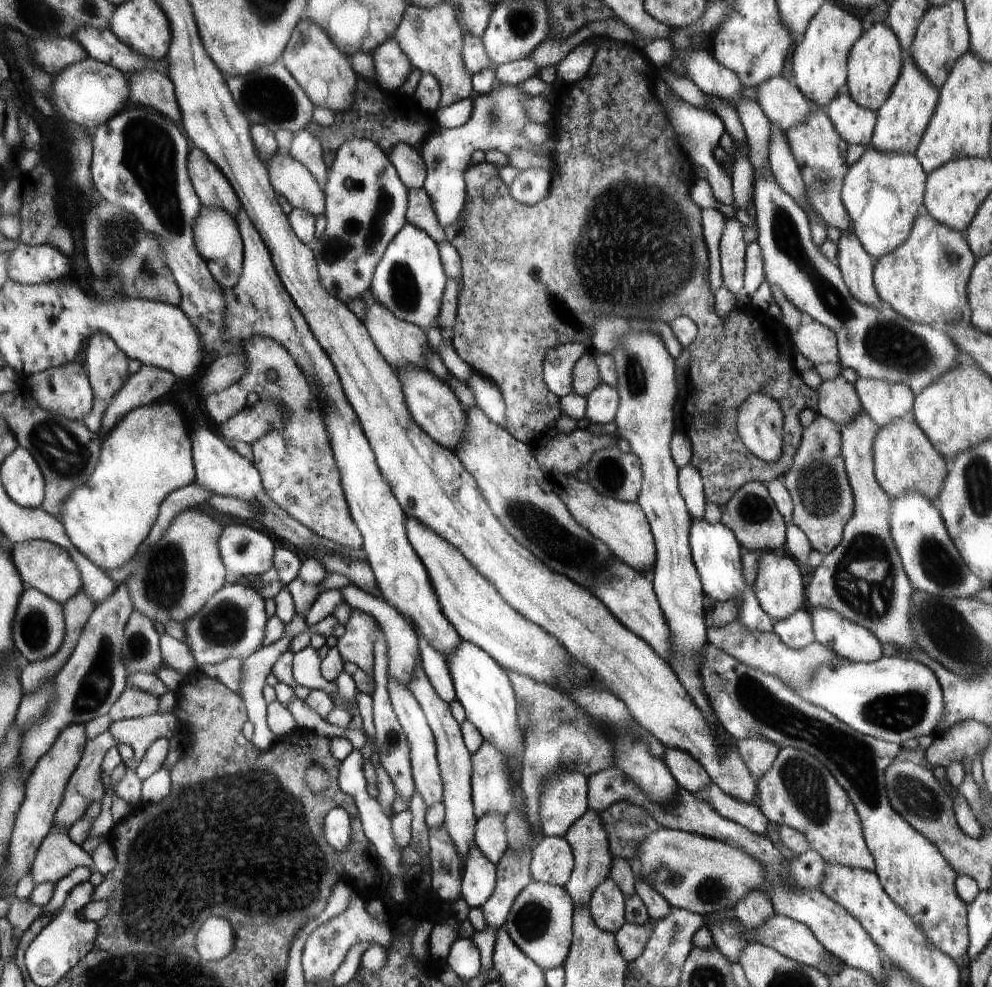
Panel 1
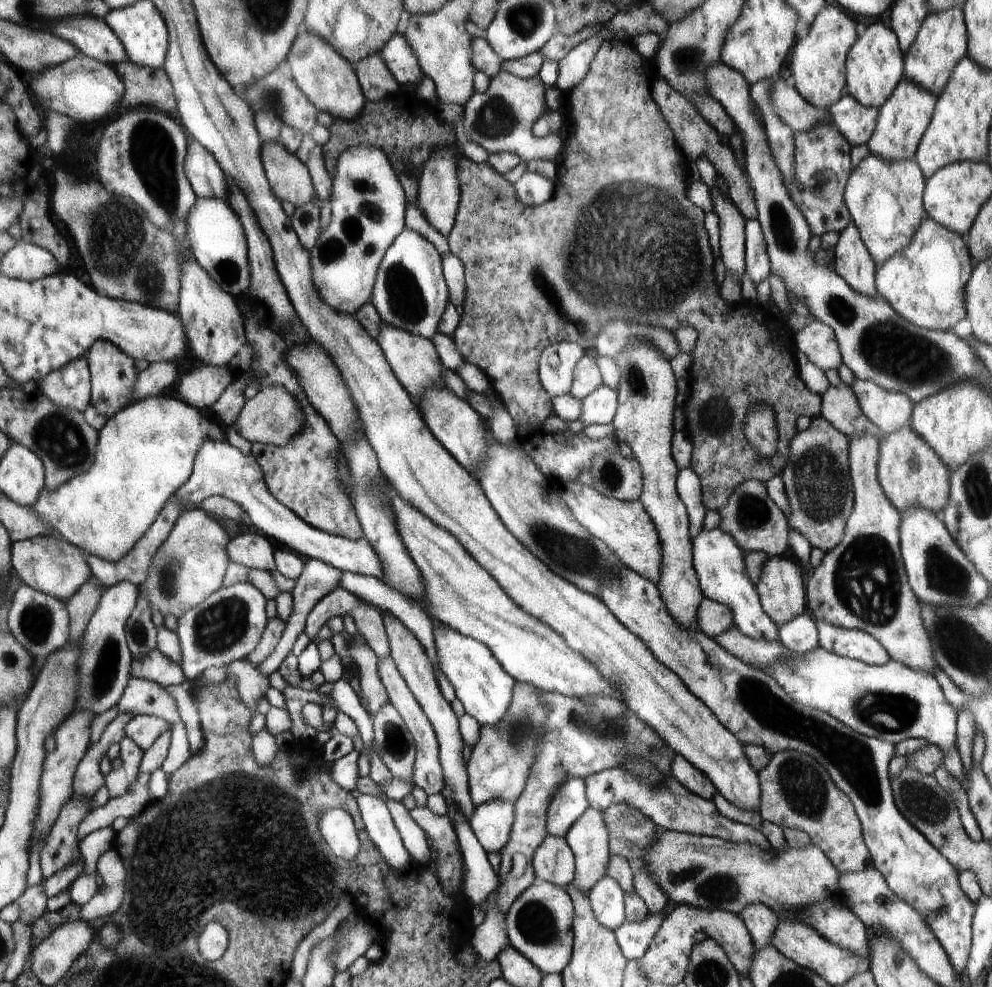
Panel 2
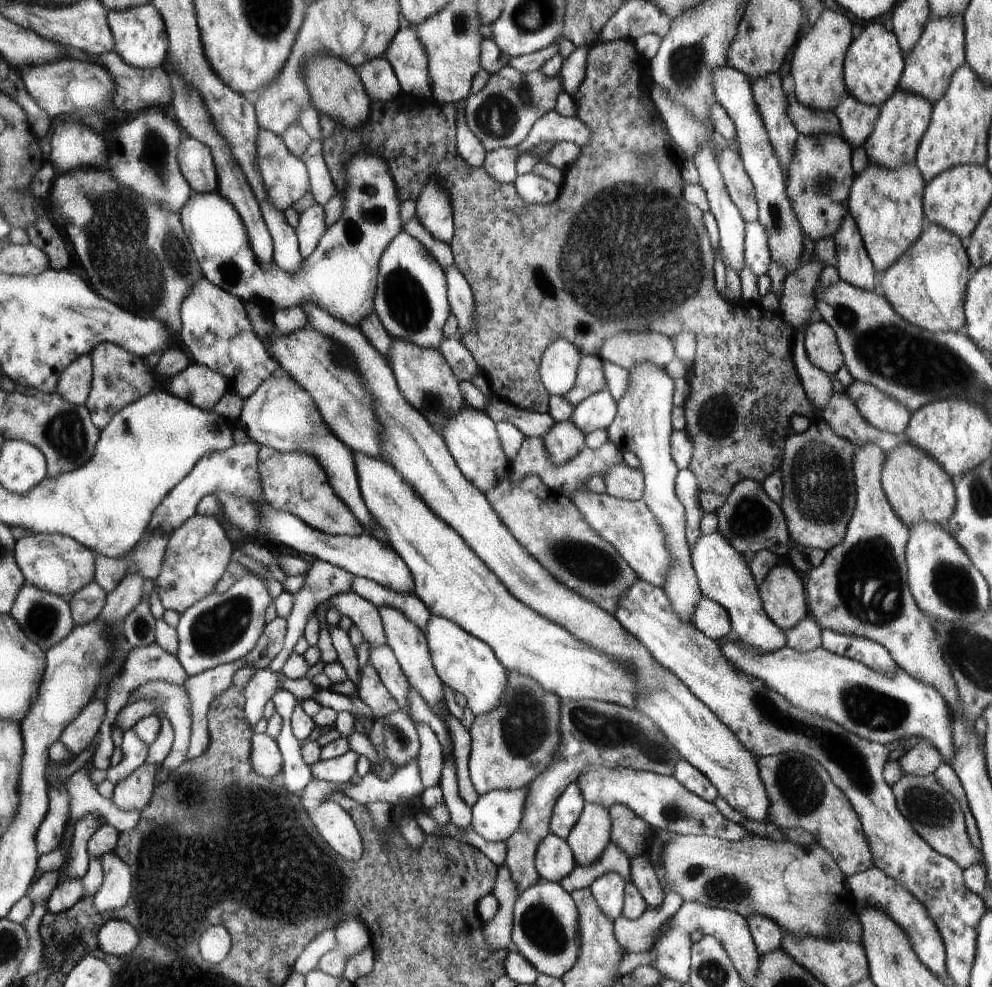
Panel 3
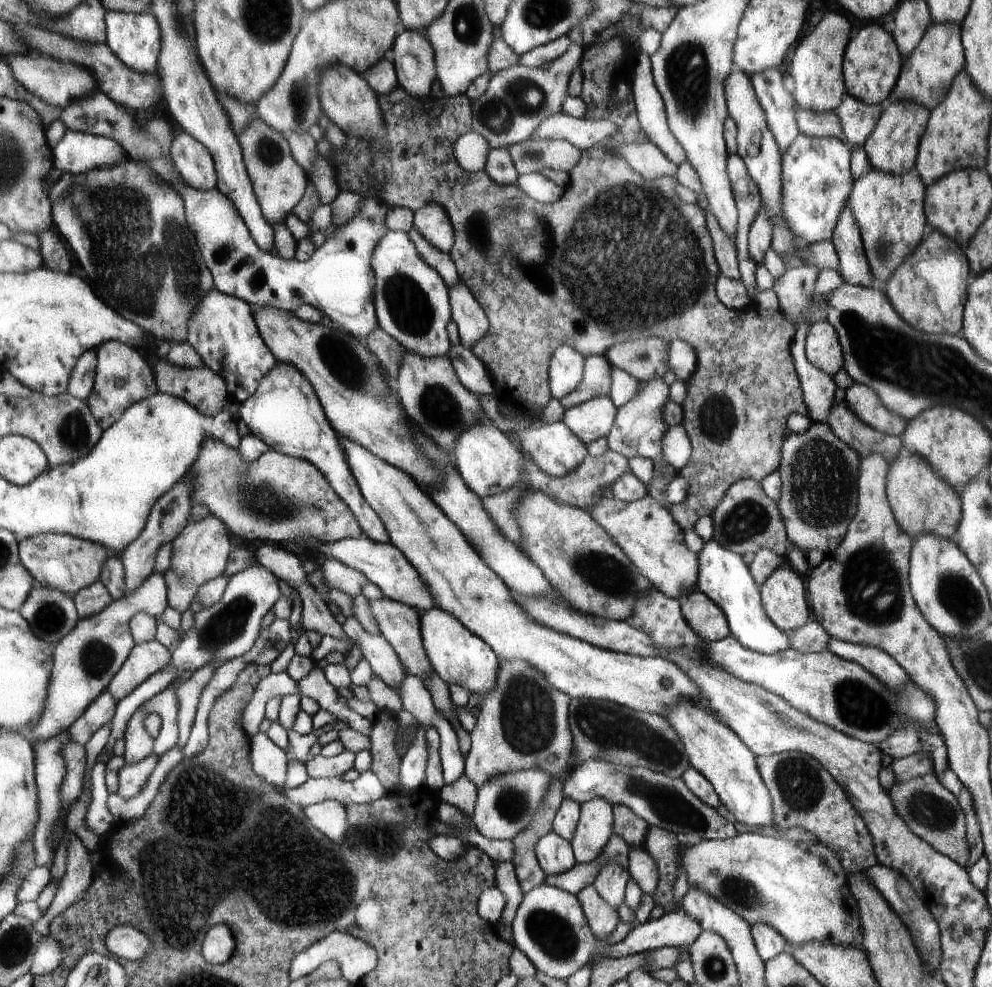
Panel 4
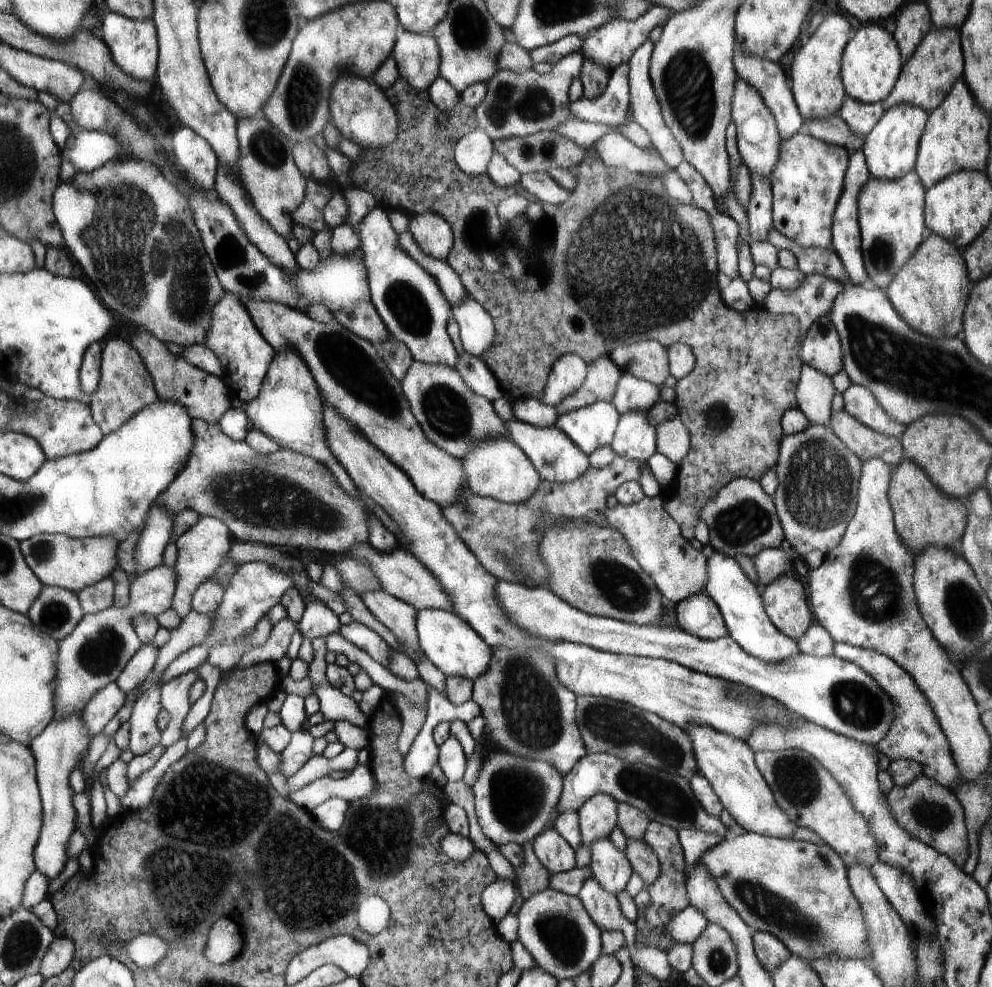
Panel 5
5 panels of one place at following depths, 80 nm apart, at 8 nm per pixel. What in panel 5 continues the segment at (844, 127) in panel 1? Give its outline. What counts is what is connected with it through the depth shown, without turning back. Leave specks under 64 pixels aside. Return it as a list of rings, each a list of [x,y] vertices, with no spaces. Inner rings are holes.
[[[850,97],[837,116],[846,121],[855,135],[865,138],[880,122],[885,111],[883,103],[866,104]]]

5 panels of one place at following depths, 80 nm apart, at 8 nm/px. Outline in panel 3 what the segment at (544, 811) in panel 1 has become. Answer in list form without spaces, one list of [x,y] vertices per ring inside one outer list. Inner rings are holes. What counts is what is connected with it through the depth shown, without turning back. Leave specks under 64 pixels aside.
[[[569,784],[554,807],[552,818],[549,822],[552,832],[556,836],[567,839],[585,804],[579,784]]]

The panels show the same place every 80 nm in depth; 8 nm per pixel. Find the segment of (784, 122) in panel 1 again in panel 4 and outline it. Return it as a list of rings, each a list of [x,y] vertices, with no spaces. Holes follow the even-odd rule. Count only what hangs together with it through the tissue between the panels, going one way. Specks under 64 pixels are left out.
[[[795,106],[799,132],[809,137],[830,137],[845,142],[845,131],[835,111],[819,113],[803,111]]]

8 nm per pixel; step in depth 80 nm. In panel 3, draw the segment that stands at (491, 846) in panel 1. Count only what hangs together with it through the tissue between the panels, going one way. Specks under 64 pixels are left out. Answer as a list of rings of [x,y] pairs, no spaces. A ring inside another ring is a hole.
[[[532,783],[480,795],[471,808],[472,828],[485,841],[506,843],[521,826]]]

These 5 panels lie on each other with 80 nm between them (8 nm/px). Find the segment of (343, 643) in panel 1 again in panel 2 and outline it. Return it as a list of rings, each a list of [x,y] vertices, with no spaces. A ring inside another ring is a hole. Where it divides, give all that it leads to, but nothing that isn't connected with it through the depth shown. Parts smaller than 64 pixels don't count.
[[[360,632],[353,637],[351,655],[357,668],[360,680],[360,697],[365,709],[375,715],[389,703],[389,694],[380,677],[380,666],[376,653],[365,643]]]

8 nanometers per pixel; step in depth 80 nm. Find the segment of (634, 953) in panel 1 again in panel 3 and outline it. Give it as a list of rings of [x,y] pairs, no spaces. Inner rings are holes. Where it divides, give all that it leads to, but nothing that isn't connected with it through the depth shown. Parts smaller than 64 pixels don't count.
[[[668,891],[660,907],[646,909],[640,918],[630,920],[623,914],[616,918],[613,931],[622,950],[626,953],[639,953],[652,947],[656,931],[678,912],[683,902],[676,891]]]

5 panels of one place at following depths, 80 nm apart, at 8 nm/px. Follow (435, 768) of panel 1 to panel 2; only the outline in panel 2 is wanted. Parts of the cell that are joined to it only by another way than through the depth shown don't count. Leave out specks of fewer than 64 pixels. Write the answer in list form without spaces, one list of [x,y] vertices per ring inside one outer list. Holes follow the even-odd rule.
[[[388,655],[386,658],[377,659],[377,664],[380,666],[381,680],[389,694],[389,702],[402,717],[404,724],[406,724],[408,730],[412,733],[416,745],[415,761],[413,764],[414,782],[416,786],[422,788],[427,795],[441,793],[445,783],[445,777],[440,759],[441,753],[437,733],[428,718],[426,718],[425,712],[421,709],[421,705],[418,704],[417,697],[413,695],[409,685],[406,684],[399,668],[396,666],[395,660]]]

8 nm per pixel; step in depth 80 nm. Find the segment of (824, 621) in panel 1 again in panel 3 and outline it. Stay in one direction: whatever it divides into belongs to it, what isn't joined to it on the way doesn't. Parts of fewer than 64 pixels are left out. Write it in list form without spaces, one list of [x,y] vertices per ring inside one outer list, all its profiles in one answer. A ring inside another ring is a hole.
[[[823,630],[821,635],[822,647],[834,654],[861,662],[871,669],[883,673],[895,673],[897,671],[896,661],[881,644],[864,637],[838,634],[827,630]]]

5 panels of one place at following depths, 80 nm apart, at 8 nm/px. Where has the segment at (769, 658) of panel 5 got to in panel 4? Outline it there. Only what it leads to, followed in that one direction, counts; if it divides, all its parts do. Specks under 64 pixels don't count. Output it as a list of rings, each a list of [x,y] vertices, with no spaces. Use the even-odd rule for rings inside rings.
[[[714,540],[705,543],[699,556],[699,582],[696,591],[706,593],[725,612],[732,635],[746,648],[776,655],[791,647],[790,634],[783,633],[770,620],[761,600],[760,586],[742,557]]]

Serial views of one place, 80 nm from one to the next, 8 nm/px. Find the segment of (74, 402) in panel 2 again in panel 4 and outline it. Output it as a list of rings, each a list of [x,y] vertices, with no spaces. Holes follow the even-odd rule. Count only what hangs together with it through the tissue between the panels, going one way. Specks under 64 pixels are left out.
[[[90,349],[78,357],[67,391],[73,397],[86,401],[93,394],[97,372],[97,355],[95,349]]]

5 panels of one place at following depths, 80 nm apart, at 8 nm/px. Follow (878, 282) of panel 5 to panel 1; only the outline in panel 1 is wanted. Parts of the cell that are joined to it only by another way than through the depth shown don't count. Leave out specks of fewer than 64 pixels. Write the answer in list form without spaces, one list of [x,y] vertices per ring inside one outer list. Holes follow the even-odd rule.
[[[868,146],[845,176],[842,200],[853,217],[854,234],[874,260],[896,251],[908,240],[922,206],[926,172],[915,155],[885,153]]]

